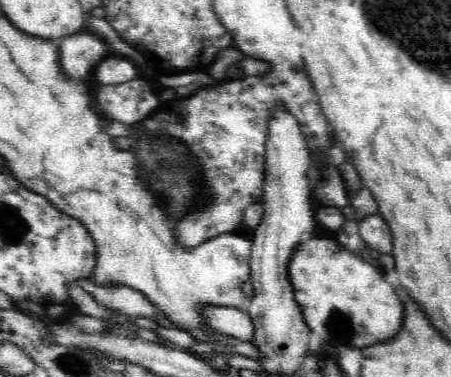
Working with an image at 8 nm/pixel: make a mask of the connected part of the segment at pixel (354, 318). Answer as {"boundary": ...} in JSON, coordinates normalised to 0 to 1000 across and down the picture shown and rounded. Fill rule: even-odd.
{"boundary":[[[734,621],[667,642],[647,671],[641,698],[641,743],[681,865],[741,926],[756,918],[805,926],[816,915],[860,907],[889,878],[896,806],[885,798],[876,767],[858,751],[851,732],[851,721],[809,698],[796,676],[756,655]]]}

